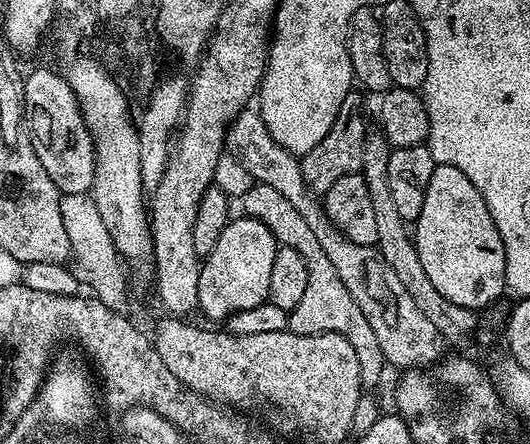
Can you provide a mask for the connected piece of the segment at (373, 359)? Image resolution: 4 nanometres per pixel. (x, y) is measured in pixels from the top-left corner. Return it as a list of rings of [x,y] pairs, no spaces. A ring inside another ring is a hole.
[[[255,183],[251,189],[244,191],[240,205],[245,216],[256,217],[266,224],[279,245],[287,245],[300,251],[304,264],[308,267],[308,287],[300,298],[300,303],[296,303],[296,307],[288,313],[289,332],[304,335],[335,333],[348,339],[348,343],[352,343],[356,351],[356,359],[360,359],[360,379],[363,386],[370,387],[376,384],[381,379],[382,372],[388,369],[384,351],[380,351],[380,343],[372,331],[372,326],[368,324],[368,319],[364,319],[364,311],[360,311],[360,307],[356,307],[356,299],[348,295],[348,287],[344,287],[340,275],[336,275],[332,259],[324,255],[320,239],[316,239],[314,232],[308,228],[308,222],[301,217],[300,211],[296,211],[296,207],[292,207],[292,203],[288,203],[288,199],[284,199],[284,195],[276,191],[276,187],[268,187],[261,183]]]

